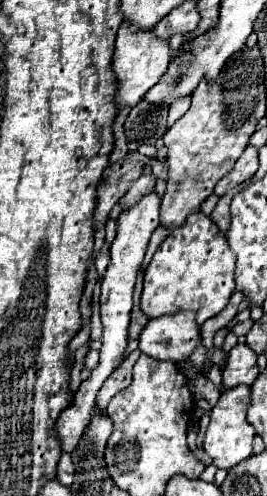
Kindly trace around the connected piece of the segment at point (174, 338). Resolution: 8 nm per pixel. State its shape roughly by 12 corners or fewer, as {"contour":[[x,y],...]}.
{"contour":[[193,310],[149,320],[139,350],[185,362],[201,342]]}

